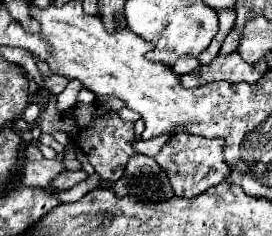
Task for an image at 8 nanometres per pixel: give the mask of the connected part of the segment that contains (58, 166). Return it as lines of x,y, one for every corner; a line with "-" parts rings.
56,157
56,159
42,159
42,161
34,161
34,163
26,163
22,167
22,183
26,187
42,187
48,189
52,185
52,179
64,171
64,157

